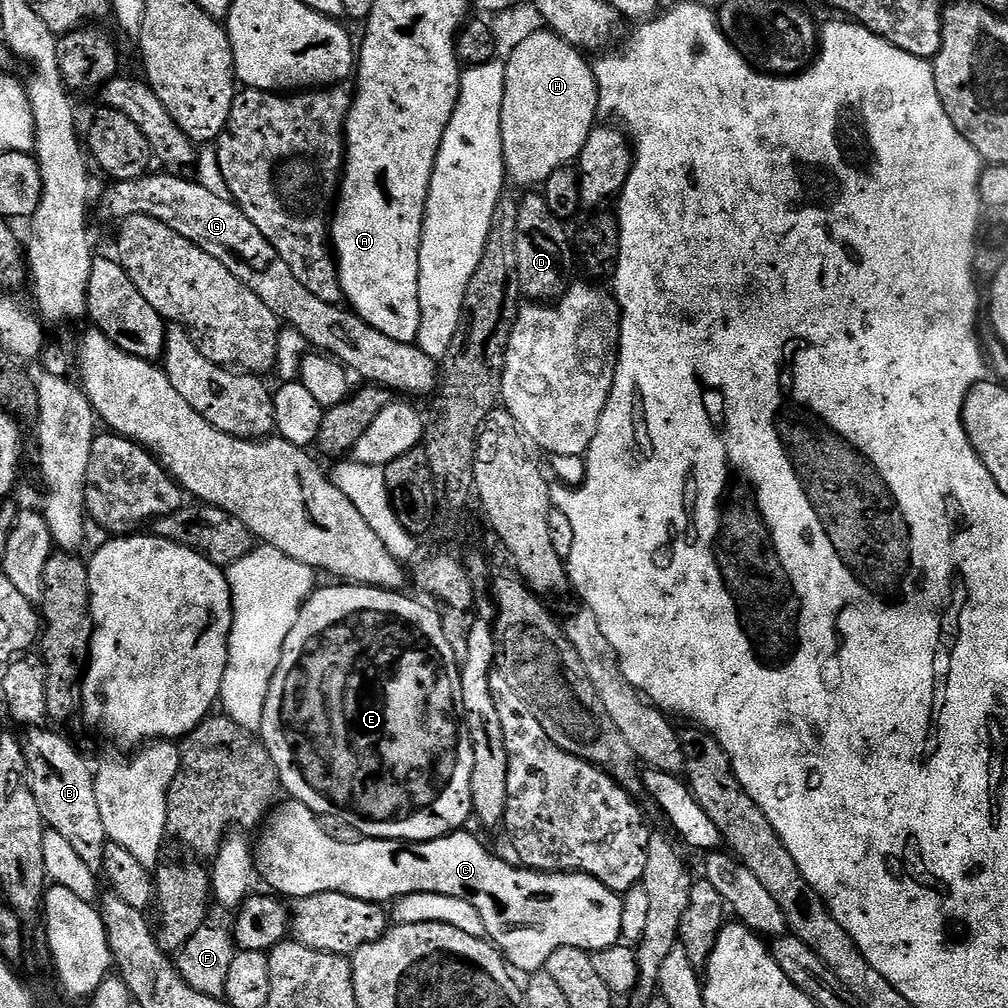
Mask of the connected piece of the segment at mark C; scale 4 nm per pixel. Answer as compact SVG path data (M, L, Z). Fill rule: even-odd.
M289 799L287 803L277 803L268 813L259 829L260 841L254 844L255 875L259 879L261 876L273 888L269 889L281 897L337 892L373 902L395 902L410 894L446 894L446 898L462 898L462 902L470 902L470 906L482 914L484 936L496 945L517 973L523 974L541 971L550 954L559 948L580 948L591 954L621 943L623 895L611 892L605 884L598 882L598 878L587 876L585 872L534 872L515 863L507 864L491 856L487 846L468 830L449 832L436 840L415 842L367 838L357 838L352 844L334 842L334 838L322 830L320 817L315 812L297 800Z

